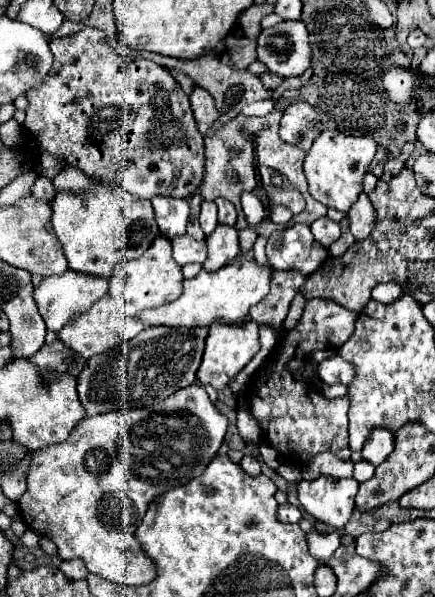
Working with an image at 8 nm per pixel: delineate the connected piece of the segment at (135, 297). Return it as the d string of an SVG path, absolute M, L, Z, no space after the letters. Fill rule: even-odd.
M157 236L155 242L147 248L147 252L135 260L127 260L119 264L109 280L109 296L123 308L125 314L137 316L141 310L157 308L165 302L171 302L181 294L181 266L171 256L171 242L165 236Z

